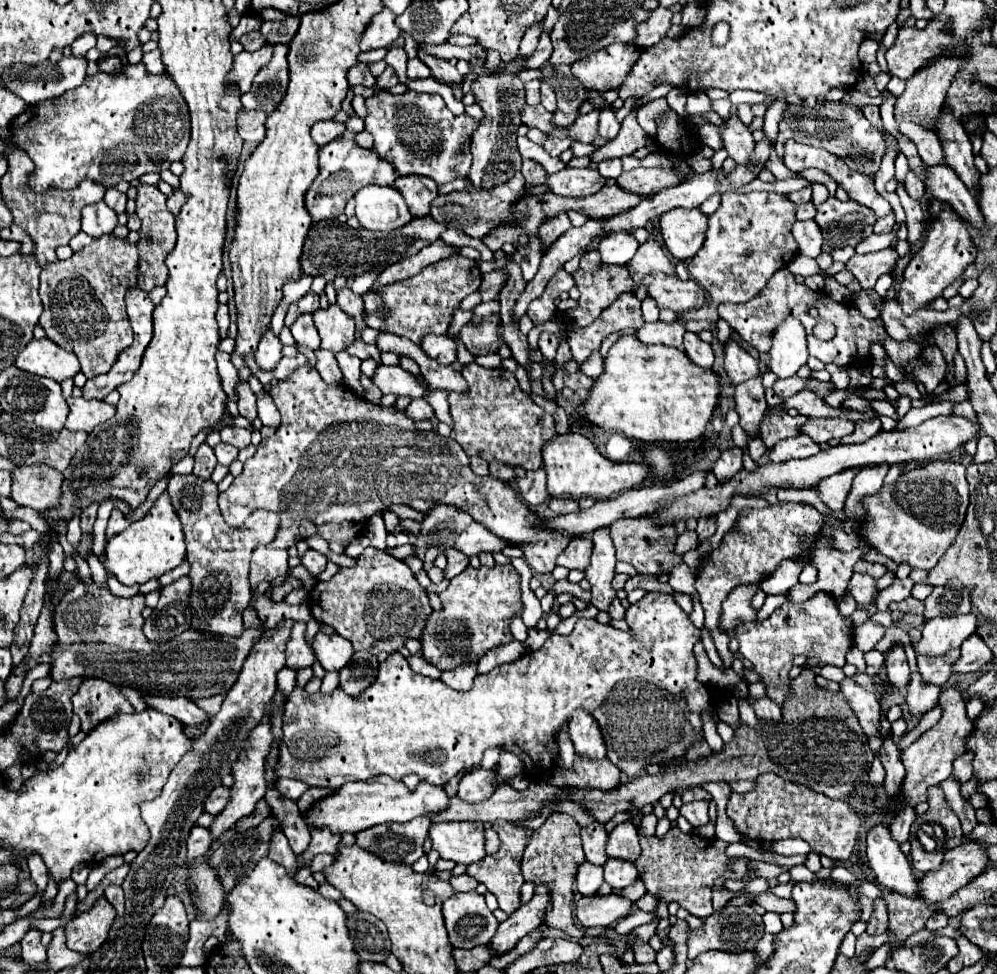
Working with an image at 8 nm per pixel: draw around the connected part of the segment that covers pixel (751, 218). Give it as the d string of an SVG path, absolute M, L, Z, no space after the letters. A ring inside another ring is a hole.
M726 192L722 196L720 208L708 216L708 230L704 246L688 262L688 272L708 294L710 302L704 308L694 308L682 312L674 322L656 320L644 324L636 338L648 344L666 344L682 348L684 322L690 320L710 320L718 322L718 306L722 302L748 302L754 298L772 278L772 274L788 266L798 254L798 244L792 236L792 224L796 222L796 208L786 198L786 194L774 192L750 192L734 194Z

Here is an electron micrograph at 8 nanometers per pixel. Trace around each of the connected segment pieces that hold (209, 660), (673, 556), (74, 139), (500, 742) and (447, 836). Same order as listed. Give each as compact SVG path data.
M92 582L90 586L80 584L74 586L70 592L66 592L56 606L54 612L54 630L58 634L58 650L52 654L52 672L50 676L54 680L70 680L76 676L96 676L108 682L114 682L116 686L130 686L146 696L184 696L188 700L198 698L210 698L210 696L224 696L236 682L238 672L254 646L254 642L260 638L260 630L244 630L242 636L214 636L208 632L198 632L194 628L188 628L182 636L176 636L168 642L150 642L144 632L144 618L140 616L144 608L144 594L136 594L130 598L114 596L106 584L98 586Z
M624 518L610 526L612 542L616 546L616 560L628 562L636 568L638 574L670 574L674 566L682 564L682 556L676 554L676 526L674 524L656 524L654 518Z
M136 64L136 66L122 66L120 72L112 72L112 74L106 74L106 72L98 72L94 76L86 76L84 78L84 84L80 88L74 88L74 90L68 90L66 94L58 96L58 98L52 98L52 100L44 100L44 102L38 102L34 106L28 106L22 114L18 114L10 126L10 138L8 140L2 140L6 144L6 148L10 150L24 150L32 162L34 162L34 170L28 174L28 186L42 194L42 192L50 192L50 190L74 190L82 180L90 178L94 182L98 182L100 186L104 188L110 188L110 186L116 186L118 182L122 180L134 180L134 178L140 178L142 174L148 174L148 172L162 172L162 170L168 170L170 164L174 160L182 160L184 152L186 152L186 146L188 146L188 140L190 140L190 114L186 110L186 102L180 94L180 90L174 86L174 82L170 82L168 76L152 76L152 74L146 74L146 68L142 68L142 64Z
M650 592L636 604L630 604L626 622L632 636L610 624L580 618L568 636L550 632L542 648L526 652L514 662L496 666L488 674L478 674L474 686L466 692L446 686L440 678L416 674L398 652L390 654L380 664L376 682L358 698L350 698L338 688L330 696L306 694L302 688L294 688L286 700L286 726L276 774L330 790L380 774L396 782L406 774L416 774L428 784L444 786L462 768L476 768L488 748L500 748L522 760L526 776L544 778L556 764L558 736L576 710L584 710L596 718L606 742L606 758L628 778L640 776L650 764L664 768L670 762L682 760L688 748L704 740L700 714L716 706L720 698L714 696L706 684L696 680L698 666L692 652L692 630L698 628L690 624L688 614L670 594Z
M482 822L432 824L428 836L432 840L432 848L444 860L454 860L456 864L472 864L486 856Z

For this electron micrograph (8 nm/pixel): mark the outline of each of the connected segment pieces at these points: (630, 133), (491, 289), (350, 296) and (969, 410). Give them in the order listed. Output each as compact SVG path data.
M626 116L626 122L620 128L620 134L604 144L602 148L598 148L594 154L590 154L592 162L604 162L604 160L612 160L612 158L620 158L624 154L632 154L638 148L646 146L646 132L642 130L642 126L638 124L636 116Z
M502 270L482 274L482 282L480 282L480 288L478 288L480 298L482 298L484 302L494 300L494 296L498 296L498 290L502 288L502 282L504 282L504 280L506 280L506 274L502 274Z
M340 288L338 290L338 306L348 316L354 318L354 322L356 322L356 338L360 338L362 330L366 328L366 322L364 322L364 314L366 312L364 312L364 300L362 300L362 296L354 294L350 288Z
M969 400L956 404L956 408L954 408L952 414L964 416L965 418L968 418L968 420L972 420L972 422L978 422L976 412Z

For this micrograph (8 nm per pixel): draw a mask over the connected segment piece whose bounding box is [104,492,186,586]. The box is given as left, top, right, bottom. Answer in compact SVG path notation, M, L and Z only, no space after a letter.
M162 492L148 514L136 522L132 522L124 532L116 534L106 544L106 570L116 574L116 578L130 584L144 584L150 578L160 578L164 572L176 568L186 558L184 534L178 522L178 514L170 502L170 494Z

